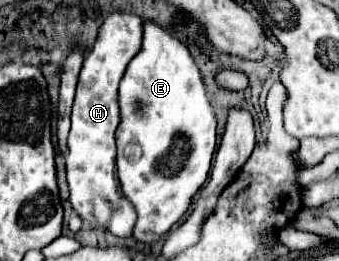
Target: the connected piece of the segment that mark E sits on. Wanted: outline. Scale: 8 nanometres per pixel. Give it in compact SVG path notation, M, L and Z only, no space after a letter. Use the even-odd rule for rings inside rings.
M145 21L145 41L139 55L129 63L121 87L119 87L119 105L121 105L121 125L117 129L117 173L121 181L123 195L135 205L137 209L137 225L133 237L143 243L159 241L189 209L193 195L205 185L211 159L217 147L217 121L213 109L209 105L209 97L205 93L205 85L199 75L199 67L195 65L189 49L169 35L165 29ZM185 135L191 143L191 151L187 155L185 165L179 173L163 175L157 171L157 165L163 161L165 155L171 153L173 139Z

